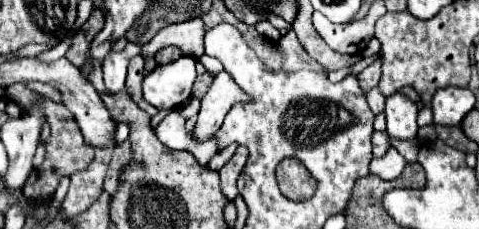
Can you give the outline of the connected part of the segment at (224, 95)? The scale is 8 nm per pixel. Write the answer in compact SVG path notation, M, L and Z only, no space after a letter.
M221 71L215 77L209 91L205 93L205 97L201 99L201 111L197 115L199 119L193 137L197 141L211 139L211 133L215 133L215 129L221 127L221 121L225 119L229 109L237 103L249 103L249 101L251 97L231 79L231 75L227 71Z

